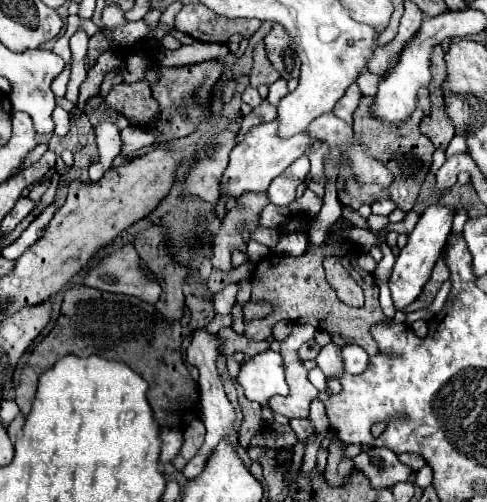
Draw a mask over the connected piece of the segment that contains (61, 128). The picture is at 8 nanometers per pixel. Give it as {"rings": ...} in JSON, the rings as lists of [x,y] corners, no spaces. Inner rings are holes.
{"rings":[[[57,106],[53,110],[53,122],[55,122],[55,134],[63,136],[69,130],[69,112],[63,110],[61,106]]]}

